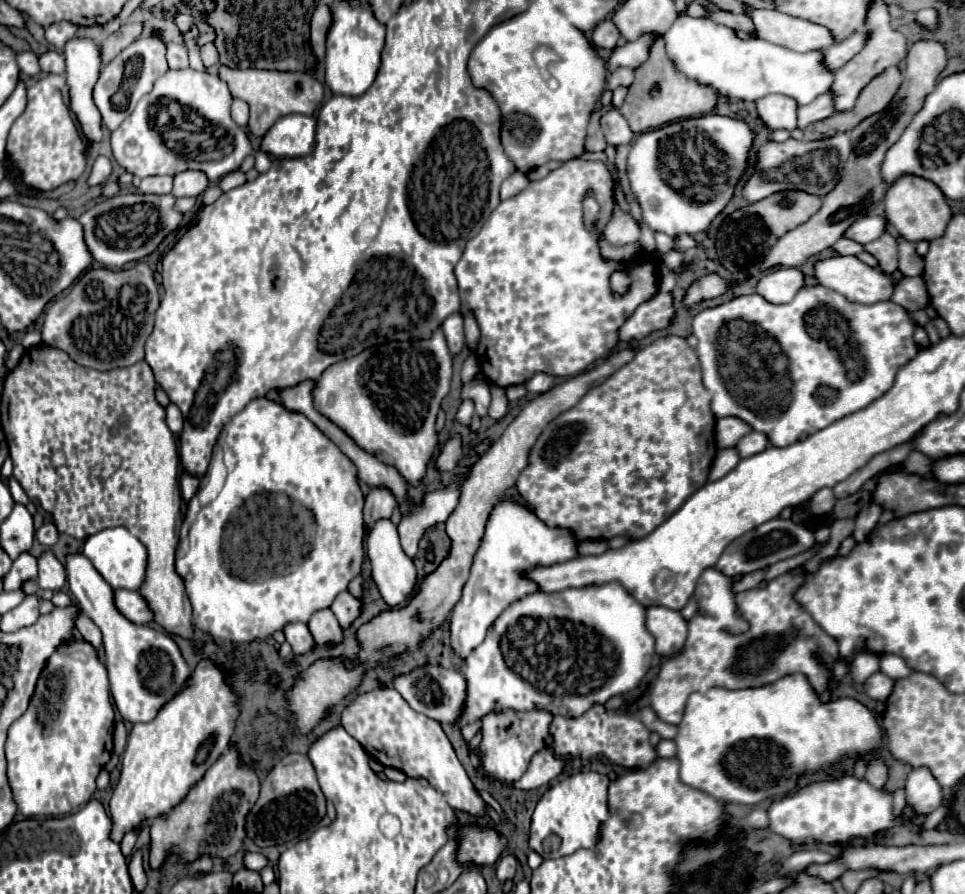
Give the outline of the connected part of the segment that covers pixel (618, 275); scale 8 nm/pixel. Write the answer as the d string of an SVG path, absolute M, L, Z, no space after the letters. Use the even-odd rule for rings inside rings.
M616 271L616 273L612 275L610 283L612 283L612 289L614 289L614 291L622 293L622 291L628 289L628 285L630 285L630 277L628 277L624 271Z

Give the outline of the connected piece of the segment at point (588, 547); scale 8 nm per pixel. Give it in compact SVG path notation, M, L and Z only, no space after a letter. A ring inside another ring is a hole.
M598 539L598 541L582 541L578 551L586 551L586 555L600 555L608 549L608 541L606 539Z

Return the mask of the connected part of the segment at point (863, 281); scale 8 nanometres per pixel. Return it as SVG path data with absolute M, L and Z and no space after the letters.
M832 255L832 257L816 261L814 263L814 277L818 279L820 285L844 295L852 303L872 305L878 301L888 301L894 291L894 283L886 273L882 273L880 269L874 269L874 267L868 267L866 263L862 263L854 255Z

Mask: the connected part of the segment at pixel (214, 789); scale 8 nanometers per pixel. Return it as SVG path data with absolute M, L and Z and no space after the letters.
M228 749L172 813L150 823L150 867L160 869L170 853L180 855L184 865L194 863L202 855L218 859L232 857L244 845L244 823L258 799L258 791L260 781L256 773L240 765L236 749Z

